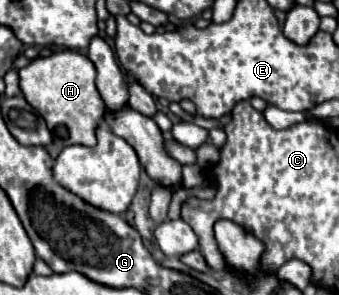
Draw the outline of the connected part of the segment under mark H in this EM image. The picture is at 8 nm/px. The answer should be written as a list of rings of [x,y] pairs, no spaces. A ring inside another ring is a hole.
[[[64,49],[48,57],[36,57],[18,71],[18,77],[24,99],[28,99],[28,103],[44,117],[48,129],[54,131],[60,125],[68,129],[66,145],[96,143],[94,131],[100,125],[100,119],[104,117],[104,101],[96,91],[96,69],[86,55]]]

